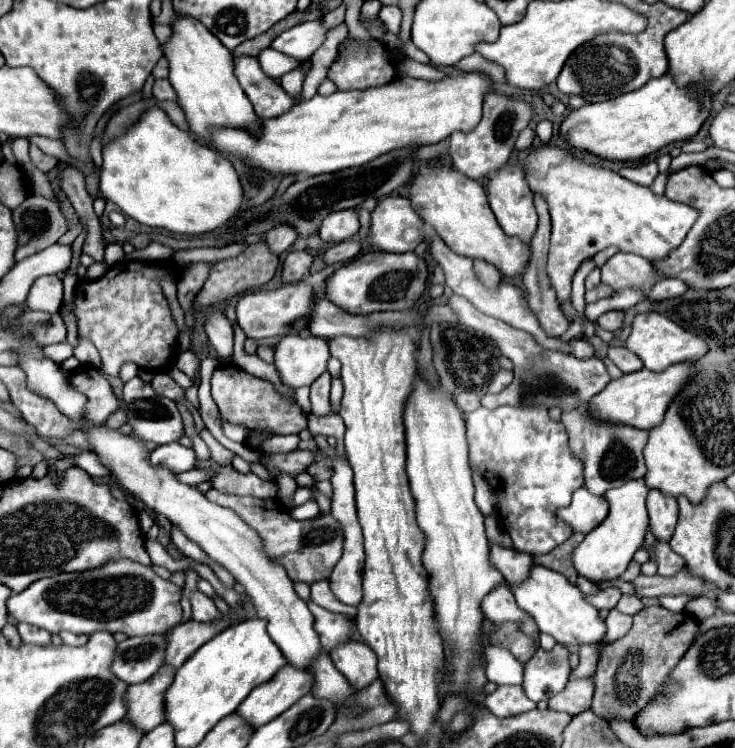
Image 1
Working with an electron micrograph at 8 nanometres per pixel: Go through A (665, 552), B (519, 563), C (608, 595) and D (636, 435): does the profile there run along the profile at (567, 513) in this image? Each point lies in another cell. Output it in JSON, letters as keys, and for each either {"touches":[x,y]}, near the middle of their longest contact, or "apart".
{"A":"apart","B":"apart","C":"apart","D":{"touches":[592,492]}}

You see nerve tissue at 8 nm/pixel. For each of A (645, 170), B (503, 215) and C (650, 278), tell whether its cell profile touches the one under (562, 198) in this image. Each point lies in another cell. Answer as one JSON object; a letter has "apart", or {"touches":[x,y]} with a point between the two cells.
{"A":{"touches":[632,181]},"B":{"touches":[526,182]},"C":{"touches":[637,254]}}

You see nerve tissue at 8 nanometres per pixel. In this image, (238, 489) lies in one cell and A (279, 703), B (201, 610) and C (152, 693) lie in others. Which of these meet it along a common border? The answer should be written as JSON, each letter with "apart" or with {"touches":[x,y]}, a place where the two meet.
{"A":"apart","B":"apart","C":"apart"}

